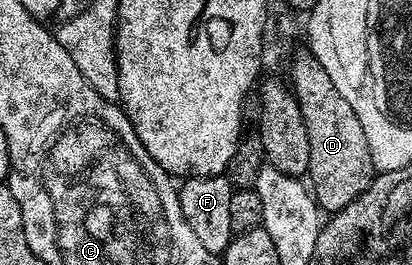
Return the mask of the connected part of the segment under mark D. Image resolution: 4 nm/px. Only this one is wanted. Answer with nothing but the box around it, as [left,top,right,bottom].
[290,52,374,212]

